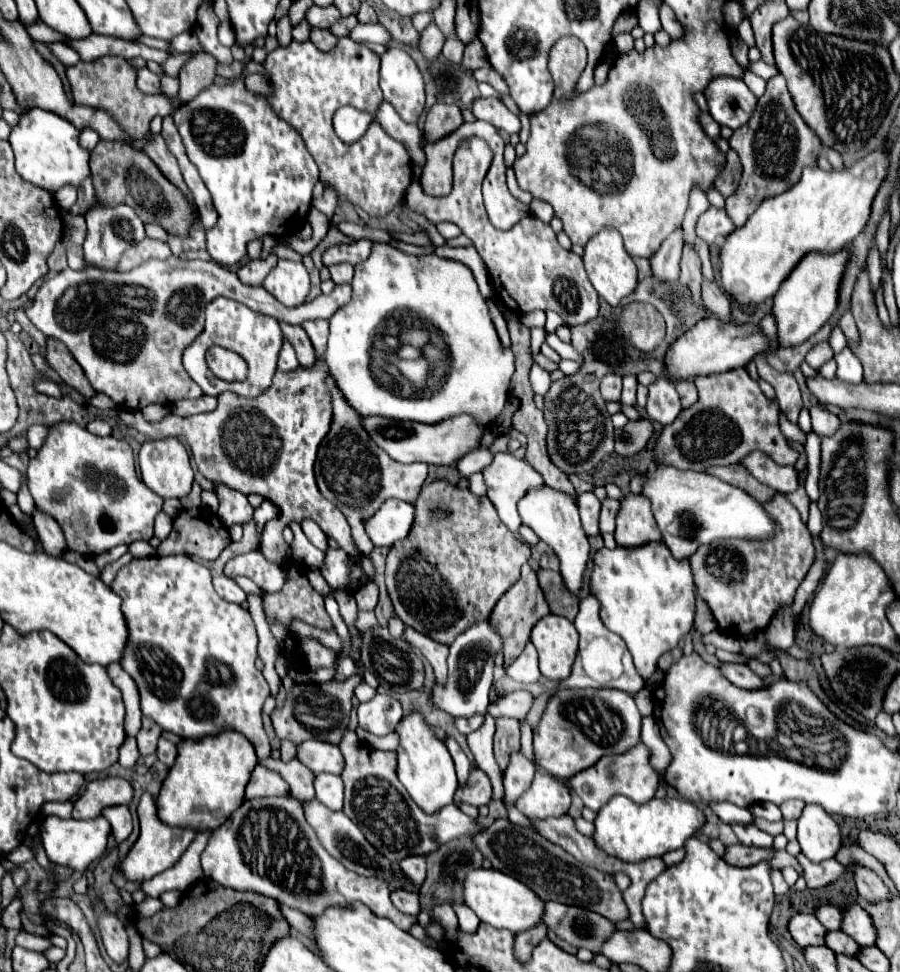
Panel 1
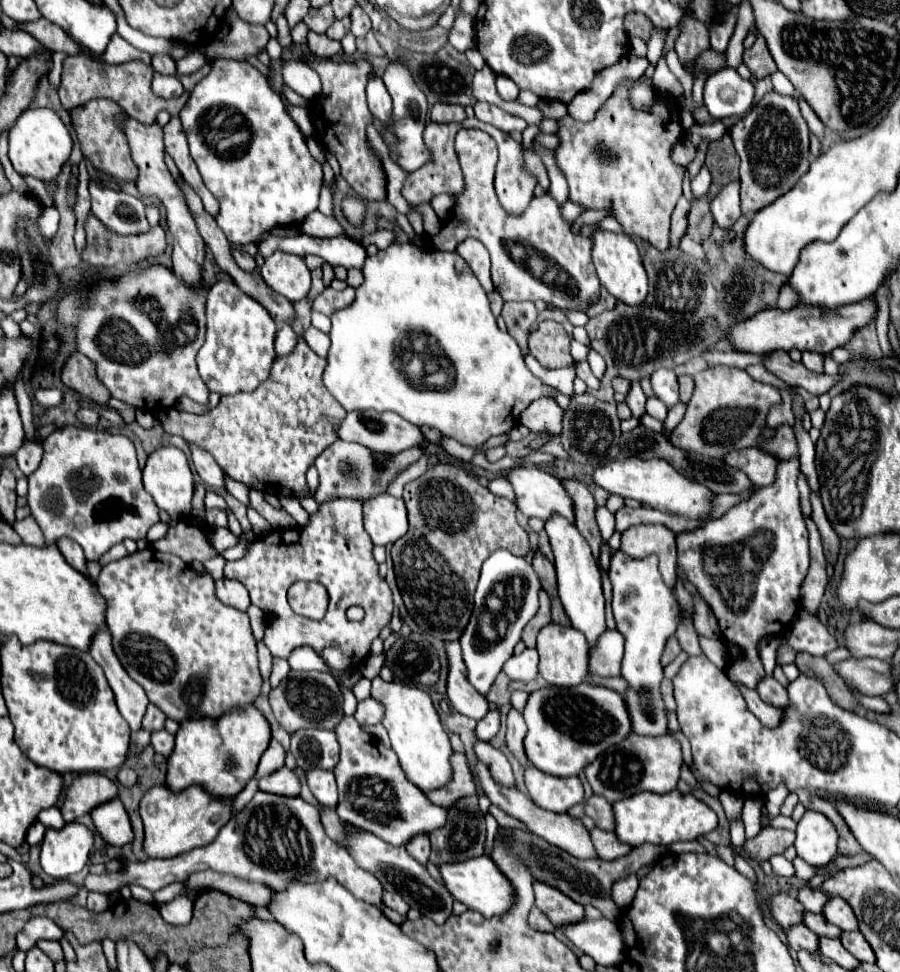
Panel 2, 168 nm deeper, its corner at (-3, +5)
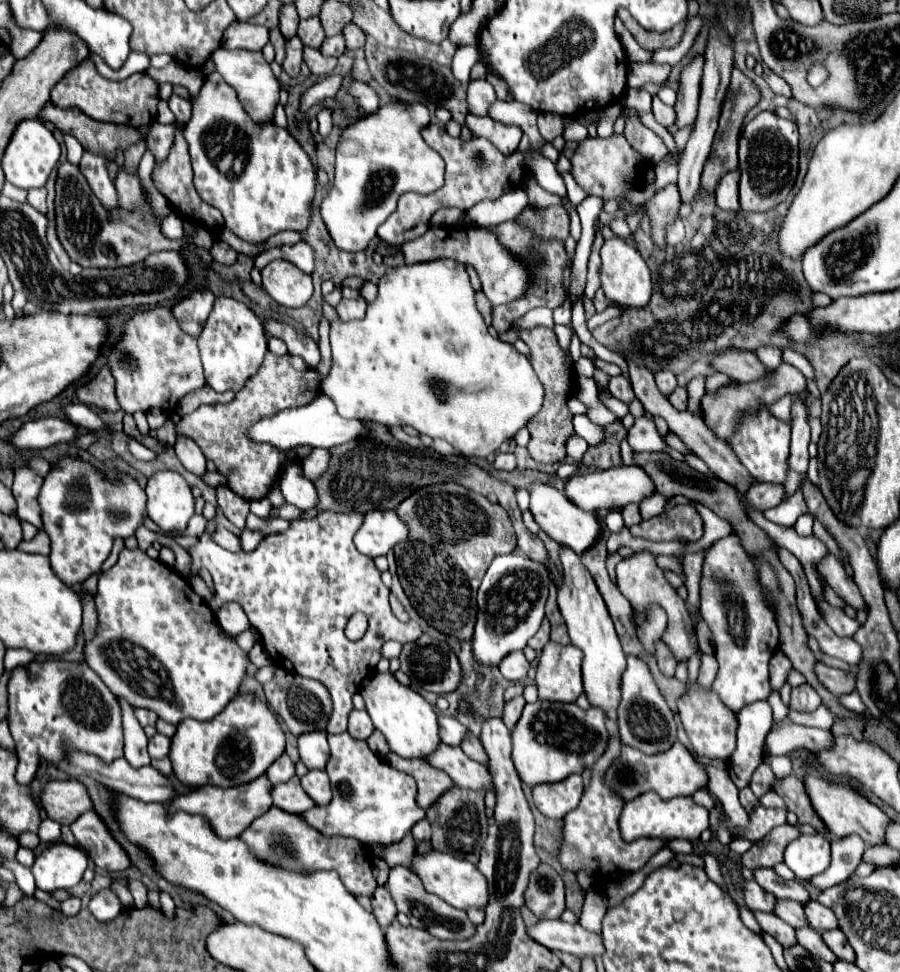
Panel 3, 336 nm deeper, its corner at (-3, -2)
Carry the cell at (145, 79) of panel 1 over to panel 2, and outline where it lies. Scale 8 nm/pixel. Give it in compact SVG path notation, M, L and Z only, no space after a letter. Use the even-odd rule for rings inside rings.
M155 73L155 77L153 77L153 91L163 99L181 97L185 93L185 89L183 89L183 85L181 85L181 81L177 77L159 75L159 73Z

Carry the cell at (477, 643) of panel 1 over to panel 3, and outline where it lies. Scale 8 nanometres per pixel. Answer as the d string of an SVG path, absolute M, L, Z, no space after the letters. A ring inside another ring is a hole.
M511 552L497 556L491 562L477 594L479 612L471 640L471 652L477 666L497 668L507 654L523 650L527 646L529 638L535 636L545 616L543 608L547 600L547 588L547 570L523 554Z

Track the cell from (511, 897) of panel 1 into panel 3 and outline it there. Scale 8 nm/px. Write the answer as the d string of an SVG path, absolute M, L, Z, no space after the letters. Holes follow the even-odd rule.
M431 850L425 856L415 854L415 862L413 862L413 870L421 876L425 890L431 894L437 894L439 898L443 898L447 904L461 908L461 910L469 910L469 908L477 908L477 910L485 910L489 904L489 886L485 876L479 872L479 868L471 862L459 860L451 854L445 852L435 852Z

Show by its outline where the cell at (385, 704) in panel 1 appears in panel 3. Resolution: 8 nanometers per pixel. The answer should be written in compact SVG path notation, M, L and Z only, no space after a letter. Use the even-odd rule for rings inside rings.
M353 710L349 714L349 730L347 732L357 740L367 740L369 734L373 732L373 724L369 720L369 714L365 710Z

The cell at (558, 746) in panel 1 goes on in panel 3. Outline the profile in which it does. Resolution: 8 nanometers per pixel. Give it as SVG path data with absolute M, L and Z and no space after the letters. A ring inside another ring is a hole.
M537 700L533 704L525 704L523 716L517 722L515 730L511 732L513 740L513 762L515 768L521 776L521 780L527 786L543 784L543 782L561 782L571 774L581 774L585 768L591 768L607 750L609 746L609 730L605 726L605 712L601 708L589 708L581 710L575 702L547 702L547 700Z

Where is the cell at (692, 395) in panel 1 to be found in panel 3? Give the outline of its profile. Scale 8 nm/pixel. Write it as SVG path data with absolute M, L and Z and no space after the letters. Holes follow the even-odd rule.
M677 386L677 388L673 390L673 394L669 396L669 402L671 402L677 410L685 410L685 408L687 408L687 390L681 388L681 386Z

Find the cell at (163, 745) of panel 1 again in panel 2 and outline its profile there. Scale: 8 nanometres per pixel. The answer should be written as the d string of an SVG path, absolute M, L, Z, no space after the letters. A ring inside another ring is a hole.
M161 729L157 733L151 733L151 747L155 749L155 753L161 753L161 755L169 757L171 751L173 751L173 745L175 745L175 739L165 729Z

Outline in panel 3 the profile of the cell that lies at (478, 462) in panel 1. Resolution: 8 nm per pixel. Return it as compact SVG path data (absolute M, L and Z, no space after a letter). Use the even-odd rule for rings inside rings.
M497 454L495 460L493 460L493 468L497 468L497 470L511 472L515 466L517 464L515 464L515 456L513 454Z

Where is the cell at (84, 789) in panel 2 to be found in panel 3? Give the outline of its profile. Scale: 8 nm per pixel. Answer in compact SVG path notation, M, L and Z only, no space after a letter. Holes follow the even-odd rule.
M55 780L49 782L41 804L47 816L59 824L73 824L83 812L93 808L89 792L79 780Z

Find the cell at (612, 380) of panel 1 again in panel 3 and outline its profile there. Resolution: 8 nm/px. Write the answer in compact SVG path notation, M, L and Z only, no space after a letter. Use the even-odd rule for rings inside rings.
M617 376L617 378L611 378L609 380L609 390L615 398L619 398L621 402L629 404L631 400L635 400L635 394L633 394L633 388L631 384L623 378L623 376Z

